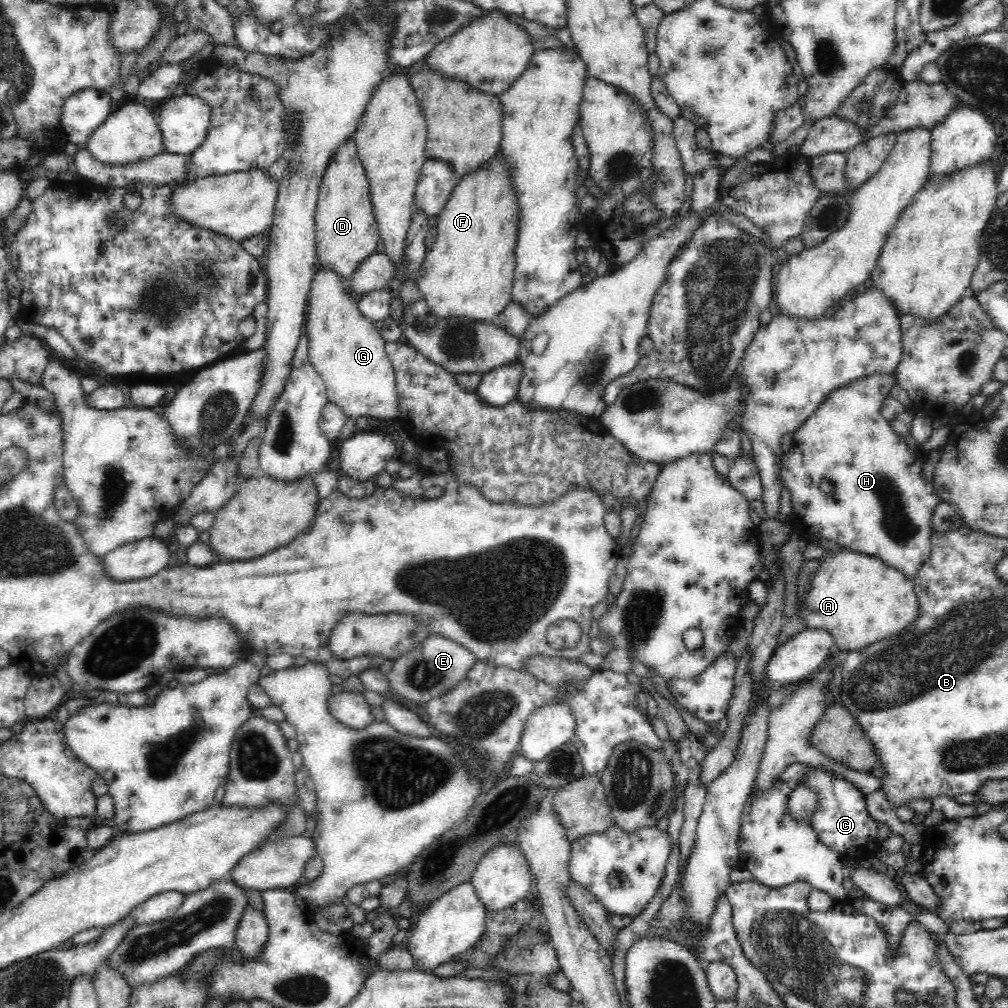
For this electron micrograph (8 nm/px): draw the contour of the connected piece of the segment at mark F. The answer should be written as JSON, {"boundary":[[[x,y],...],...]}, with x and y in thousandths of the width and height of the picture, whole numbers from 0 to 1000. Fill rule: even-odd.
{"boundary":[[[495,149],[484,164],[470,173],[456,177],[445,199],[442,200],[441,207],[438,207],[434,215],[432,242],[422,252],[420,261],[414,268],[415,288],[423,294],[426,310],[435,315],[464,316],[466,319],[486,321],[489,314],[500,311],[508,299],[514,221],[512,197],[508,193],[504,171],[497,161]]]}

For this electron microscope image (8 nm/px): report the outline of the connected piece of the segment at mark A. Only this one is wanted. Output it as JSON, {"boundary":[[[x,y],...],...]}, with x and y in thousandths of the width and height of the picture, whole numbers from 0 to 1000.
{"boundary":[[[845,547],[845,548],[829,548],[829,550],[819,550],[815,554],[815,562],[813,565],[810,567],[808,571],[808,577],[804,579],[804,589],[800,591],[800,597],[798,597],[800,605],[796,607],[799,619],[802,619],[801,623],[815,623],[820,625],[822,629],[825,630],[827,641],[831,642],[833,646],[845,646],[853,645],[855,642],[863,640],[863,638],[868,637],[871,634],[880,633],[883,630],[887,630],[891,626],[895,626],[897,622],[900,622],[910,610],[911,606],[911,594],[908,591],[907,580],[904,579],[904,574],[899,573],[898,569],[895,569],[892,565],[881,562],[875,555],[867,553],[866,551],[855,550],[854,547]]]}

